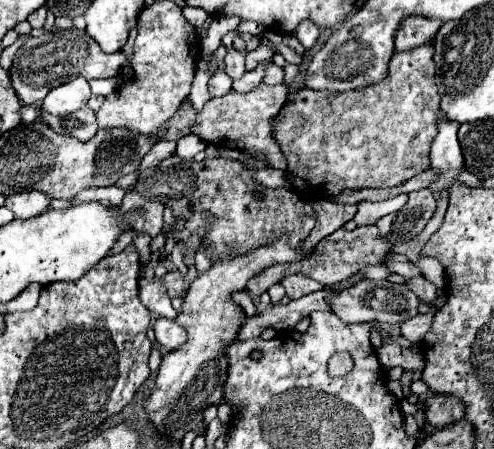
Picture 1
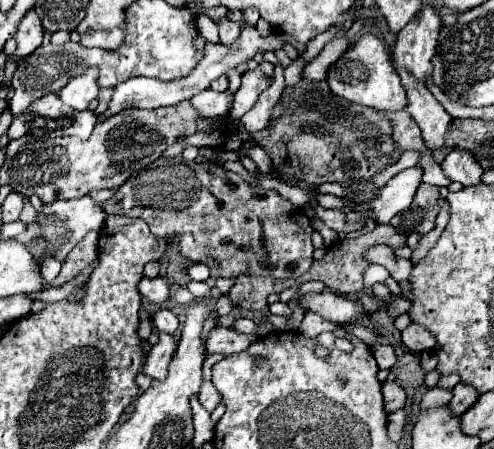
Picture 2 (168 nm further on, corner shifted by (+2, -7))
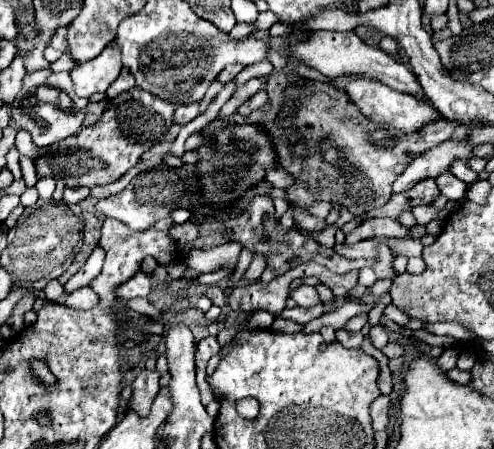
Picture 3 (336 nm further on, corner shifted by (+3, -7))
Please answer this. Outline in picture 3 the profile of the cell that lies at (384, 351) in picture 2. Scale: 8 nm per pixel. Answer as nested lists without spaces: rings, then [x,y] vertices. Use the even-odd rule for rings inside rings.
[[[343,329],[337,331],[337,341],[349,349],[359,349],[363,343],[363,333],[347,333]]]

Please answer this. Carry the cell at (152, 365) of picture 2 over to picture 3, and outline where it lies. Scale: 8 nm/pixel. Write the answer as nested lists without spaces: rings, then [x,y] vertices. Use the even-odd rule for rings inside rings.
[[[141,369],[137,379],[133,381],[133,397],[129,401],[129,407],[133,407],[135,411],[141,411],[141,415],[145,415],[145,411],[149,411],[155,395],[159,393],[159,379],[161,379],[161,375],[157,369]]]

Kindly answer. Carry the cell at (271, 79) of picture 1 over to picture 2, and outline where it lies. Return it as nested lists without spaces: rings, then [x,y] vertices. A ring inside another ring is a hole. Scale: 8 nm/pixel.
[[[276,65],[276,75],[274,75],[274,83],[258,97],[256,105],[240,119],[242,125],[246,127],[248,133],[256,133],[262,131],[268,125],[268,119],[272,115],[274,105],[280,99],[280,93],[284,89],[284,75],[282,75],[282,67]]]

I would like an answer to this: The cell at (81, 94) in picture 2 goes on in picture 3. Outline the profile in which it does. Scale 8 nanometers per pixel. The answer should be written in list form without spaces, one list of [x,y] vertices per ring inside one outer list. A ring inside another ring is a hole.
[[[109,45],[99,57],[75,65],[71,71],[73,91],[77,97],[91,97],[93,93],[105,93],[105,89],[117,79],[121,71],[121,55]]]

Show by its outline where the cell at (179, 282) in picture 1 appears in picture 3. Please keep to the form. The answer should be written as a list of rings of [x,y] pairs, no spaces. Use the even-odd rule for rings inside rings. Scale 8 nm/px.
[[[139,271],[137,275],[133,275],[133,279],[129,279],[129,283],[123,283],[117,291],[117,295],[125,301],[133,299],[133,297],[147,297],[153,291],[153,283],[151,277],[143,271]]]

